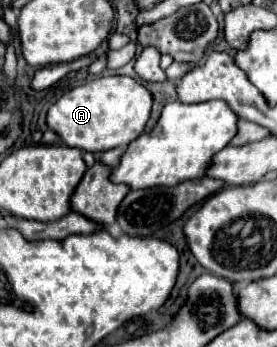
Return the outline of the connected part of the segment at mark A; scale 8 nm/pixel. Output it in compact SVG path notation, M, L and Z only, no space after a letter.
M110 75L94 79L64 93L48 111L48 127L54 129L68 147L90 153L104 153L114 147L128 145L142 131L150 117L152 93L132 77Z

